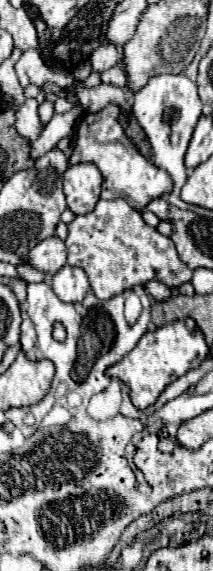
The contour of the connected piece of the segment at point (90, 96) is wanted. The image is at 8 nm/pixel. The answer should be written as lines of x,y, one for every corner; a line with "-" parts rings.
100,83
90,89
78,89
78,99
86,113
96,113
109,103
120,105
120,109
126,113
132,111
132,105
126,99
126,91
114,85
106,85
106,83

